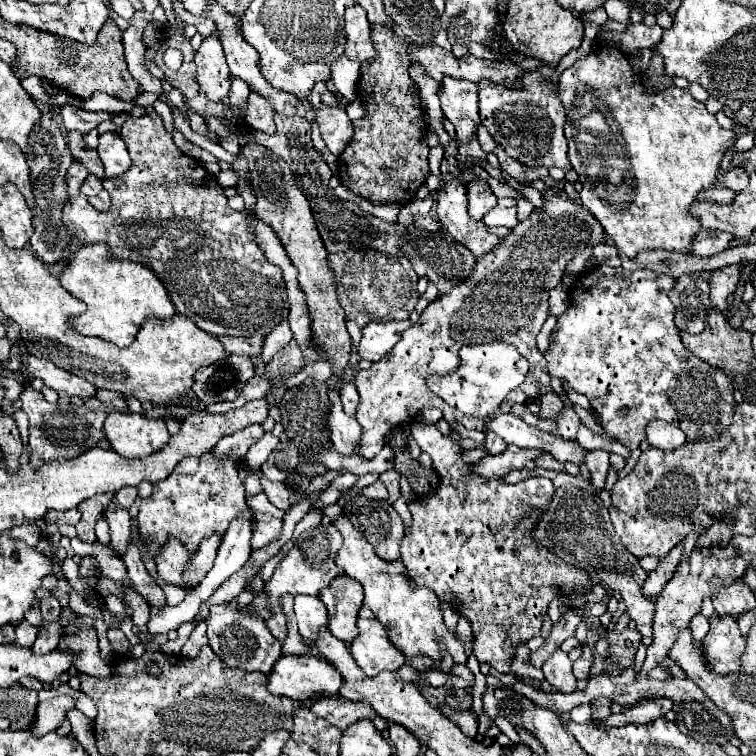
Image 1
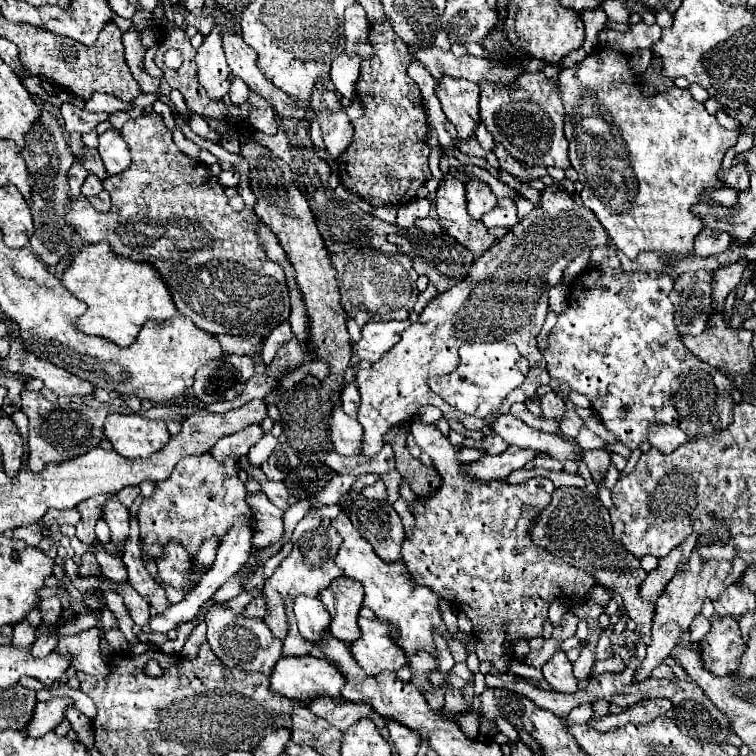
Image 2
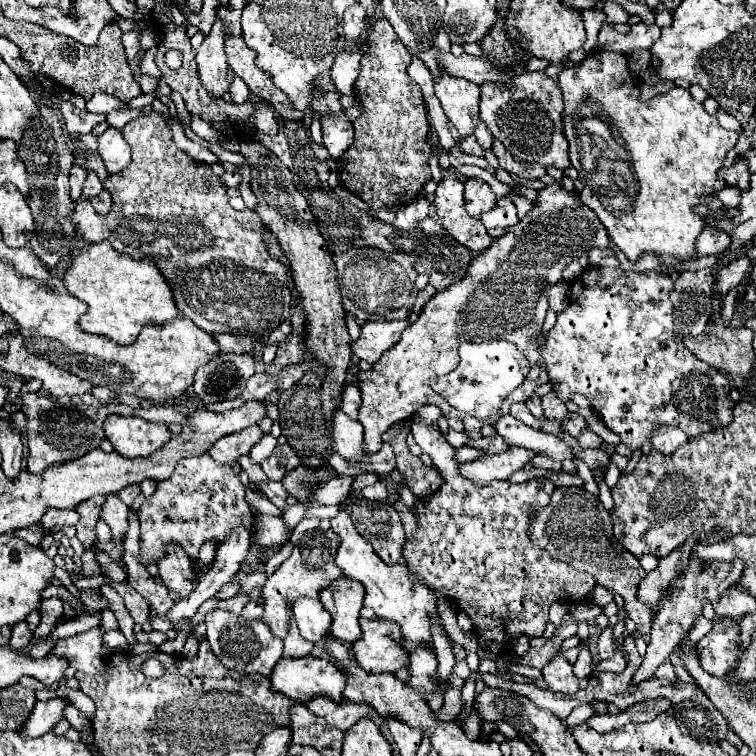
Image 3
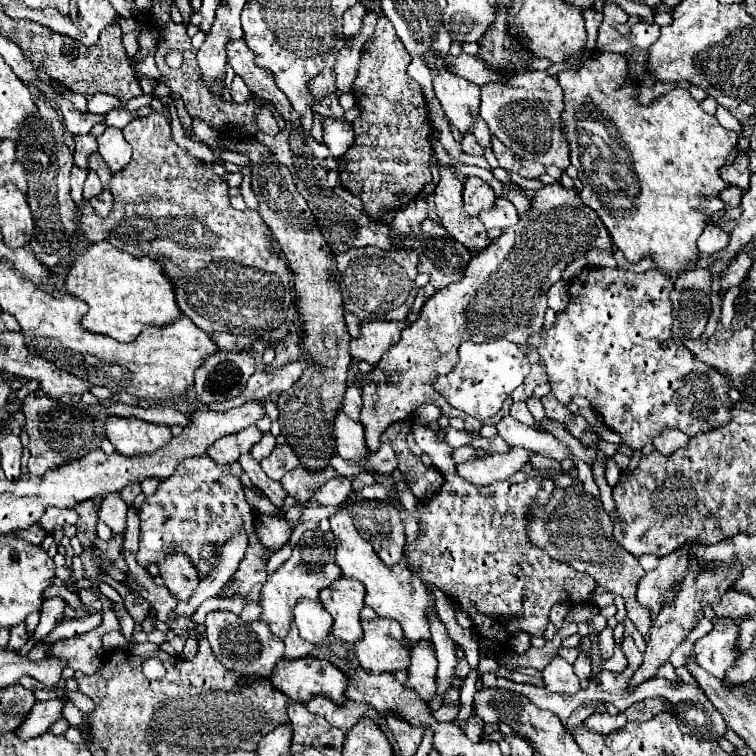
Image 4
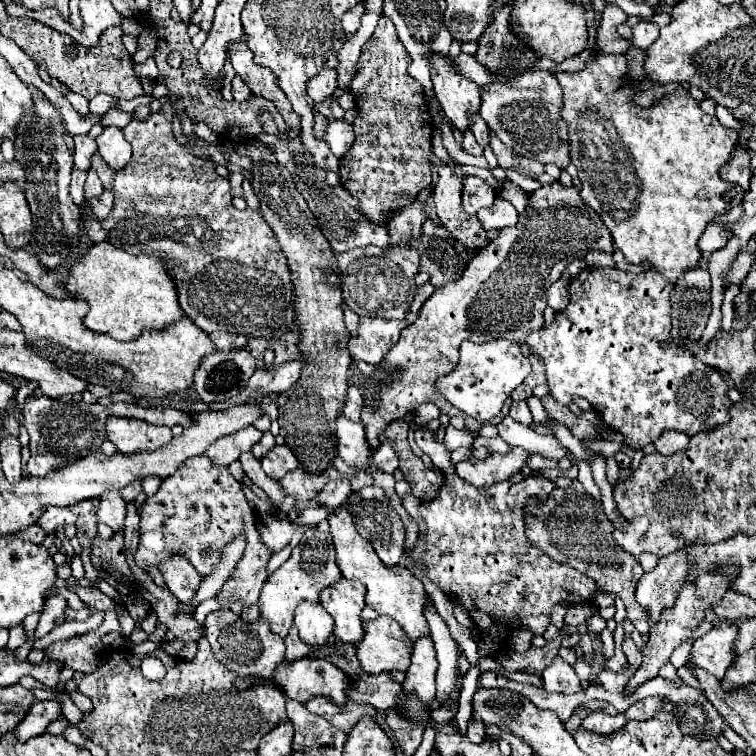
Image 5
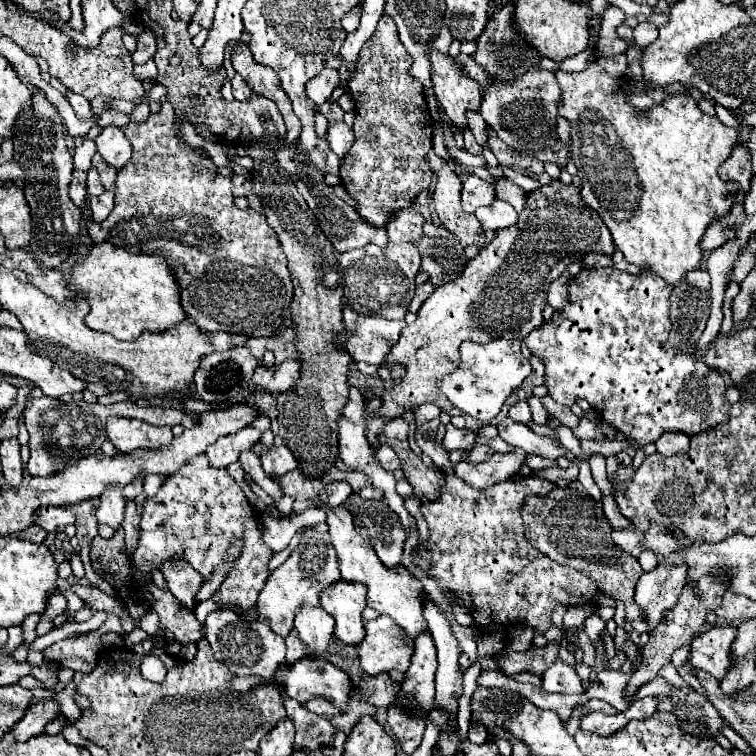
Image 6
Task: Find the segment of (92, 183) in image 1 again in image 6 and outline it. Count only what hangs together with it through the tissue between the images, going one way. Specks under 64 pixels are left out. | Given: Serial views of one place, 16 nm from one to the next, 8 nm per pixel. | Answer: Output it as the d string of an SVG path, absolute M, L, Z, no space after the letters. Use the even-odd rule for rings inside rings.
M90 168L88 170L88 180L86 180L86 198L92 198L92 196L100 196L104 192L102 184L100 184L100 176L96 172L96 168Z

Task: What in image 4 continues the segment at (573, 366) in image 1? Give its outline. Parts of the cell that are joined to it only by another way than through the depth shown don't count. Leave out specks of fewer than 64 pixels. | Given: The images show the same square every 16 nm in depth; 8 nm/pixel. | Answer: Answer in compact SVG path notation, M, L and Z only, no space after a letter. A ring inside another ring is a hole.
M588 266L572 280L570 304L556 316L556 324L530 340L546 362L552 394L562 404L568 404L574 394L588 398L594 412L606 420L606 428L620 434L622 442L632 450L640 450L664 426L680 428L692 438L726 426L728 420L732 420L730 410L734 404L728 396L730 384L724 374L700 362L672 336L672 302L668 298L672 286L672 280L658 270L634 274L620 268Z

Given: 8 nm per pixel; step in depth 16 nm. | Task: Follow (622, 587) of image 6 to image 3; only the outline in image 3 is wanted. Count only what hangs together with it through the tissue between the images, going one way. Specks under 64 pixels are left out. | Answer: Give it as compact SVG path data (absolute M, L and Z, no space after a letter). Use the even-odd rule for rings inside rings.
M566 486L556 488L552 500L546 508L538 510L530 524L530 538L536 546L544 548L550 556L572 564L578 570L588 572L596 578L600 586L606 590L620 594L624 598L626 614L630 620L636 622L636 630L646 636L650 634L652 626L652 606L642 604L636 596L636 588L640 580L646 576L638 558L624 550L624 546L616 540L612 532L612 520L608 510L602 506L596 490L584 490L580 486Z

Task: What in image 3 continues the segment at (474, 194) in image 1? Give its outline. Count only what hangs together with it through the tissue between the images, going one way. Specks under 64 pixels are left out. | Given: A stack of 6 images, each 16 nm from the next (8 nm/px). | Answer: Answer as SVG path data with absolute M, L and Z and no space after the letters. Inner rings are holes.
M470 178L466 184L466 210L472 218L480 218L480 212L490 210L496 204L496 196L490 186L478 178Z

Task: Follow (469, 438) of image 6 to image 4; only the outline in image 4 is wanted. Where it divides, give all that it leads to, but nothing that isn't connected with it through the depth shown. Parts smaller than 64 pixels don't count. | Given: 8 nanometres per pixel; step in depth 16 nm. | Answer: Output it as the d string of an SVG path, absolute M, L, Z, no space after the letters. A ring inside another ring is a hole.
M448 428L444 440L448 440L448 444L450 444L452 448L460 448L460 446L468 446L468 444L470 444L470 434L468 434L466 430L458 432L458 430L454 430L454 428Z

